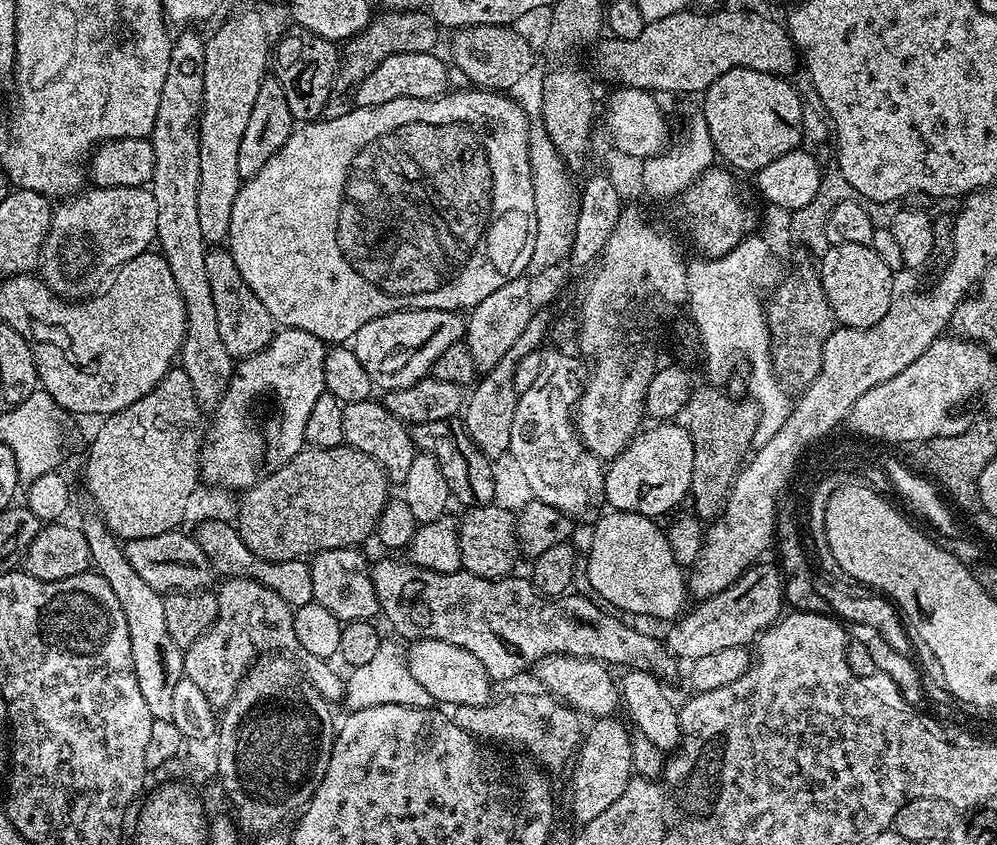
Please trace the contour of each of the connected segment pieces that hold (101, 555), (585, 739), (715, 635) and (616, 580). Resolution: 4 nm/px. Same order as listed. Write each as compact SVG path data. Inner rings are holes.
M89 510L78 527L86 538L86 546L90 546L91 567L106 578L106 582L110 582L110 590L114 590L118 602L122 602L122 614L126 614L126 626L130 626L134 674L138 678L138 690L142 690L142 699L150 709L153 721L171 721L176 687L180 680L185 679L184 649L178 647L174 638L170 638L170 630L166 630L164 596L146 586L134 566L130 566L130 558L126 558L120 537L108 529L99 512Z
M615 715L602 716L591 721L592 729L585 731L582 736L582 743L574 757L572 768L572 816L577 820L577 825L589 824L602 810L609 808L612 803L622 798L622 790L634 778L632 770L632 737L627 723L616 720Z
M758 562L735 580L730 587L722 590L718 594L714 594L710 598L699 601L693 612L685 611L671 625L672 628L666 635L666 647L675 656L677 661L691 662L698 658L703 658L706 654L714 654L714 650L722 650L723 648L743 648L751 645L761 633L772 627L779 620L784 610L784 587L783 575L777 565L764 564Z
M615 510L605 511L605 516L601 518L596 524L596 529L592 532L592 545L588 548L588 584L597 592L595 595L599 597L605 605L611 606L613 609L619 610L621 613L627 614L629 617L632 616L649 616L652 620L668 620L667 622L672 622L681 615L682 609L685 607L684 600L686 601L686 576L682 571L680 564L674 562L674 554L670 554L670 546L668 545L668 537L666 535L665 529L663 527L659 528L657 521L651 516L643 516L637 512L618 512Z

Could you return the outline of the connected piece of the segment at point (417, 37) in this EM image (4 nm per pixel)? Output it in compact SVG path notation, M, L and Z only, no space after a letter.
M384 10L373 15L367 26L357 36L351 36L339 53L336 80L324 107L323 119L342 118L342 114L352 111L352 99L356 88L362 82L362 78L367 78L378 67L378 62L386 62L386 58L390 58L392 54L436 52L436 43L439 42L440 35L442 32L436 19L426 10Z

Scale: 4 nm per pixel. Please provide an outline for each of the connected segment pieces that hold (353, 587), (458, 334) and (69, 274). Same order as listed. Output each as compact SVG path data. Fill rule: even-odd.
M359 547L335 548L318 552L310 560L314 578L313 601L326 606L326 610L330 610L330 614L334 614L334 618L338 618L342 622L375 621L381 615L378 594L374 594L370 560L367 560L360 551Z
M406 308L366 322L366 326L356 332L350 347L377 389L405 388L423 380L444 351L463 341L465 327L466 320L460 312Z
M89 187L55 205L50 230L44 239L44 249L40 252L39 275L46 287L57 296L63 296L64 299L73 302L85 299L99 293L106 278L116 273L123 264L130 262L130 258L138 258L138 254L149 251L153 247L157 226L158 202L154 202L151 187Z

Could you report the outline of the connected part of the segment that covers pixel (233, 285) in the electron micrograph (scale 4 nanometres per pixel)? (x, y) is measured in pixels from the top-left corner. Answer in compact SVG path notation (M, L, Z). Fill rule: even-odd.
M212 246L206 251L206 274L210 278L210 294L214 298L214 311L218 313L218 334L233 358L253 356L261 352L278 331L270 310L262 306L258 294L246 286L246 278L238 274L238 266L227 247Z

